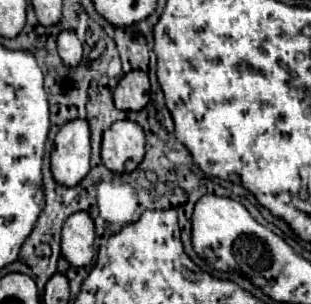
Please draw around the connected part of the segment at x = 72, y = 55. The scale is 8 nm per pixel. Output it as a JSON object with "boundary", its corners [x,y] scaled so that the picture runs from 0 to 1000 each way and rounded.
{"boundary":[[[199,99],[186,112],[186,178],[212,211],[251,211],[251,197],[264,197],[264,145],[232,99]]]}

